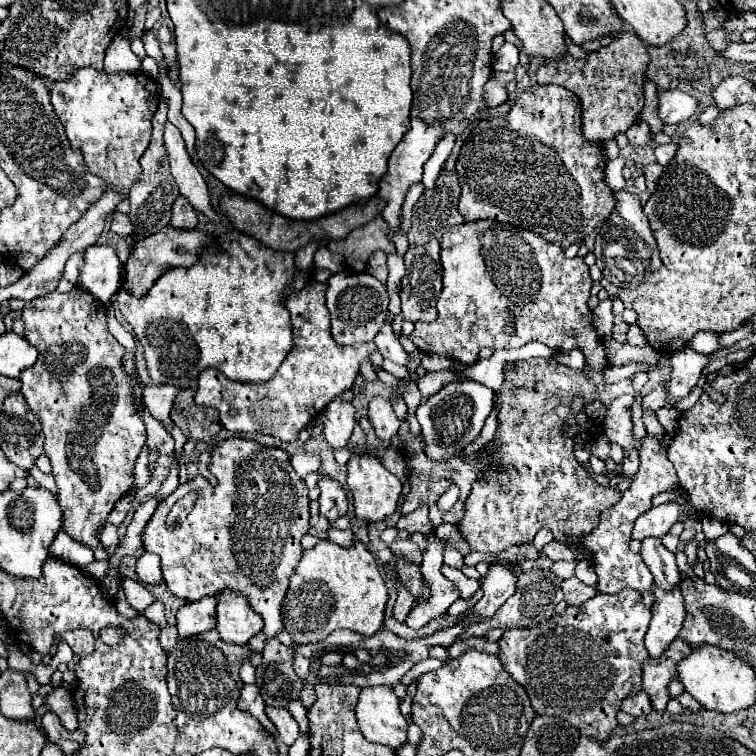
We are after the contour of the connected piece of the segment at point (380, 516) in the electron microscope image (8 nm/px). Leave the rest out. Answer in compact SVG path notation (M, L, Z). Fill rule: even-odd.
M373 455L353 457L347 463L347 489L353 493L353 507L355 515L361 521L383 521L391 517L397 509L399 495L401 495L401 481L389 473Z

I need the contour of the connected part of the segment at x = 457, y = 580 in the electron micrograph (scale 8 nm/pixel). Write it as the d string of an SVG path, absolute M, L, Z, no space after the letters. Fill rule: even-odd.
M443 565L443 567L441 567L441 573L459 587L463 599L473 597L473 593L479 589L479 581L477 581L477 579L467 579L459 569L453 569L453 567L449 567L449 565Z

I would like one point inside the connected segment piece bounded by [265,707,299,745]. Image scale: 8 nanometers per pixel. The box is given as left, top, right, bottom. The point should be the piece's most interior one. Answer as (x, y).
(286, 727)

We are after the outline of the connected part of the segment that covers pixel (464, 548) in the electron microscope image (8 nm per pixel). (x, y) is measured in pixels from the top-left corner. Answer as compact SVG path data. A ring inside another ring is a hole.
M441 524L435 528L435 534L439 539L446 541L451 547L457 549L463 557L467 557L473 551L455 525Z

